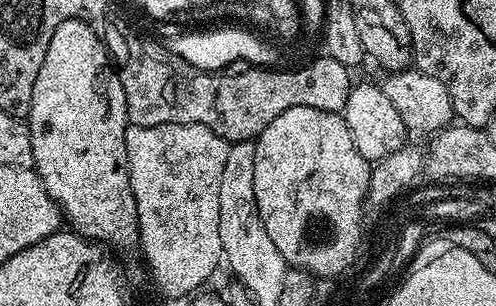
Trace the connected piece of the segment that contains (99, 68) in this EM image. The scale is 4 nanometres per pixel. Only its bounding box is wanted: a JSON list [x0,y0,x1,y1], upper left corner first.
[28,21,139,250]

